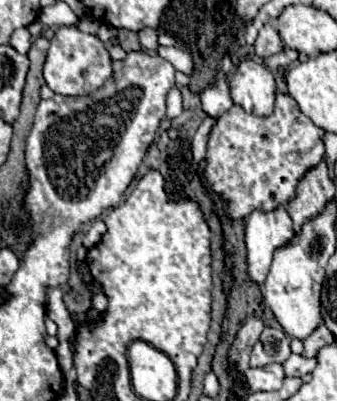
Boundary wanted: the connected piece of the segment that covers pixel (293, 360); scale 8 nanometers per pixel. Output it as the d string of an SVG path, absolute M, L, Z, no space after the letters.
M291 355L283 367L287 377L303 377L305 373L311 373L317 365L317 357L303 357L303 355Z

